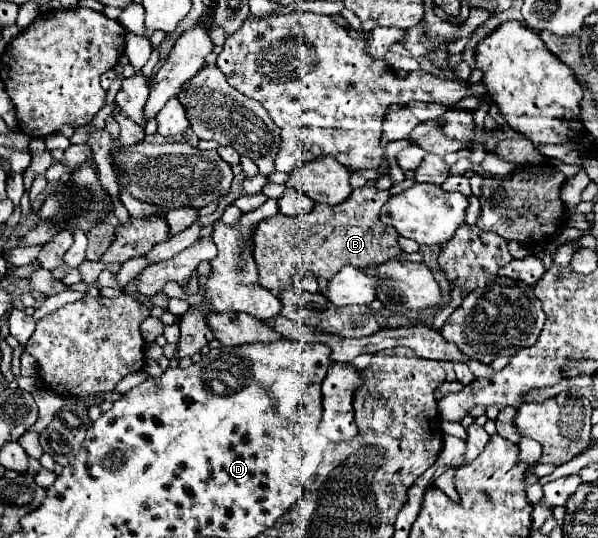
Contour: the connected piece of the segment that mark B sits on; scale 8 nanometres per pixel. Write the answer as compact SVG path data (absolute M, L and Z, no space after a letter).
M370 179L364 187L354 189L350 199L334 207L316 203L314 209L302 217L290 217L290 215L278 213L278 217L260 221L252 233L252 239L254 239L252 255L258 267L258 285L272 291L274 295L282 295L282 291L294 285L294 277L300 273L332 279L344 265L356 265L362 269L370 269L398 255L400 253L398 233L390 225L384 225L380 219L380 207L390 199L390 191L378 189L376 183L378 183L376 179Z

